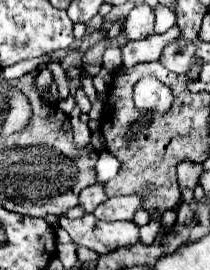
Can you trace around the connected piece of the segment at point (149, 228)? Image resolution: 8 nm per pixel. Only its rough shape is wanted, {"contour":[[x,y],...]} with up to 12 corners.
{"contour":[[162,214],[141,226],[141,242],[149,246],[161,230]]}

